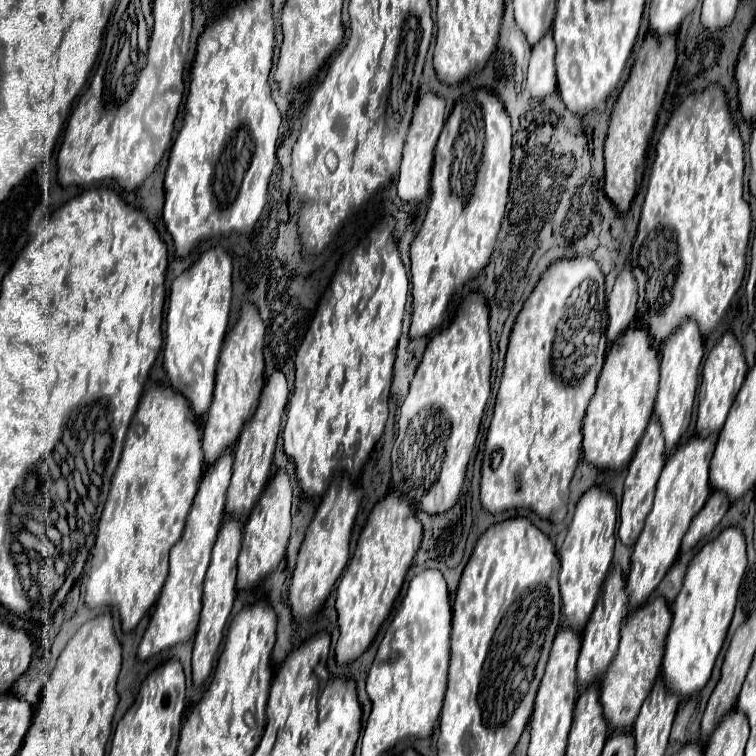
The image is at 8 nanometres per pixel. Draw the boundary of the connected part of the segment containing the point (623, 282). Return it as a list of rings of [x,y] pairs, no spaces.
[[[624,267],[620,275],[616,277],[614,289],[608,297],[608,329],[606,337],[608,341],[614,341],[620,333],[624,333],[636,317],[636,301],[638,301],[638,291],[636,291],[636,279],[630,271],[630,267]]]

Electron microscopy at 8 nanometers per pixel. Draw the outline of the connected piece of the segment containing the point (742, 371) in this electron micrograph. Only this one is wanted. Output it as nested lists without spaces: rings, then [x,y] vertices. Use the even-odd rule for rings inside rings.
[[[726,331],[718,343],[712,347],[712,351],[708,353],[706,361],[704,361],[704,369],[702,369],[702,383],[700,383],[700,391],[698,391],[698,421],[696,421],[696,431],[700,435],[710,435],[710,433],[718,433],[726,421],[726,415],[730,411],[730,405],[734,403],[734,397],[746,377],[748,365],[744,359],[744,351],[742,345],[736,341],[736,337]]]

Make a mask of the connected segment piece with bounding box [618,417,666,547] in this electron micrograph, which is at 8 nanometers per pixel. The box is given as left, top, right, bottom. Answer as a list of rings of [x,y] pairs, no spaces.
[[[650,419],[638,449],[628,465],[628,473],[626,473],[626,481],[624,481],[624,497],[622,497],[622,505],[620,505],[620,527],[618,527],[618,537],[624,545],[632,547],[644,527],[644,519],[652,509],[652,499],[654,499],[654,487],[658,481],[658,475],[664,467],[666,455],[664,455],[664,437],[662,437],[662,427],[658,423],[658,419]]]

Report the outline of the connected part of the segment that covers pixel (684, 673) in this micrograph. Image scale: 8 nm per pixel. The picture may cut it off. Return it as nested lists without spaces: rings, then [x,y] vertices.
[[[726,527],[714,541],[706,543],[688,563],[682,589],[674,601],[672,627],[666,637],[662,675],[670,691],[688,699],[710,679],[716,655],[722,649],[732,621],[740,581],[746,569],[746,543],[740,527]]]

